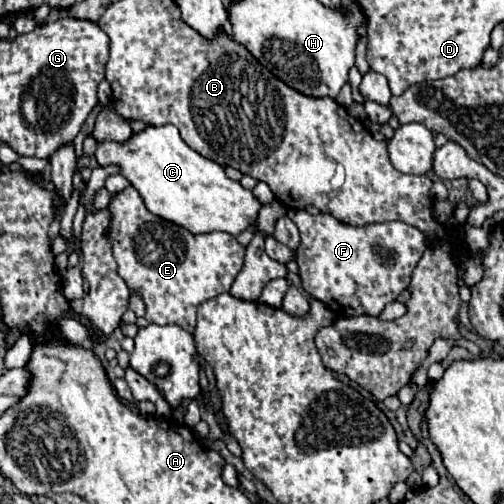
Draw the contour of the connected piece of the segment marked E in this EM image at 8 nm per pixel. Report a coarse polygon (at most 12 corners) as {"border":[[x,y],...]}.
{"border":[[110,200],[118,274],[152,324],[194,332],[244,262],[232,234],[192,234]]}

